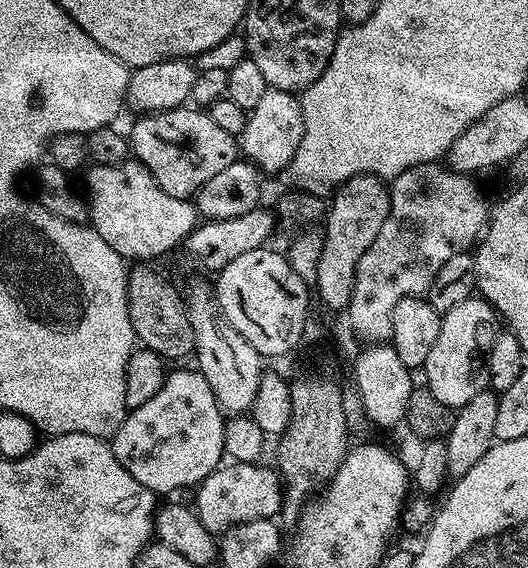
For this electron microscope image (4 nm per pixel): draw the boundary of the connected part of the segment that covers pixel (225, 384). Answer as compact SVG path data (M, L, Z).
M205 280L195 281L189 289L184 289L183 299L195 334L196 371L207 378L207 386L211 386L217 405L222 410L229 414L248 413L260 389L262 356L257 353L255 346L251 346L251 342L247 342L247 338L243 338L243 334L239 334L239 330L235 330L235 326L231 326L231 322L227 322L217 305L215 288L210 281L209 284Z

